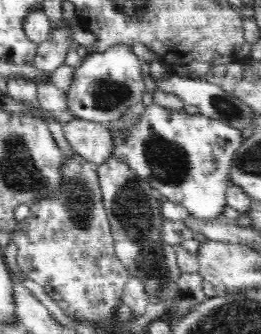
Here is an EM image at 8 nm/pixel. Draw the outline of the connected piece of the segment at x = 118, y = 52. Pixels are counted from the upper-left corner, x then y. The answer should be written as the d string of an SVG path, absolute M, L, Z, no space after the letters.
M116 44L105 52L93 52L75 69L72 85L66 92L67 107L71 115L77 119L113 124L126 114L135 104L143 100L146 92L143 80L142 60L133 53L132 45Z

